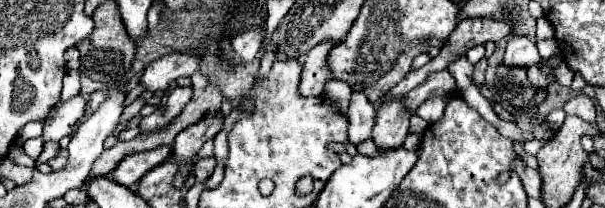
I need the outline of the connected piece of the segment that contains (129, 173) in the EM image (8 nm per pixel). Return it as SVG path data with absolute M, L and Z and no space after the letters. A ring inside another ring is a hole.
M162 145L158 149L152 149L152 151L142 151L142 153L126 155L120 161L120 165L116 165L116 169L108 177L114 183L134 187L144 173L148 173L156 165L164 163L168 159L168 155L170 155L170 147L166 147L166 145Z

